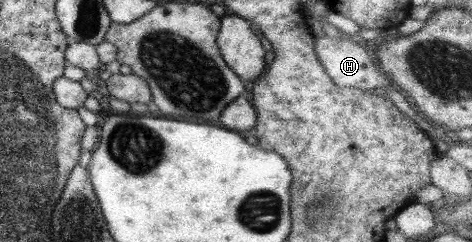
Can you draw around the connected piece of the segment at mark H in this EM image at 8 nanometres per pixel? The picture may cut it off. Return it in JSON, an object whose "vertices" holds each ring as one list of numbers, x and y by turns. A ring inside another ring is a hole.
{"vertices":[[324,35,314,40,314,49,317,61,321,63,321,67,337,87,357,88,363,91,375,87,393,89,389,79,379,74,377,66,371,61,367,51,348,37,330,38]]}

